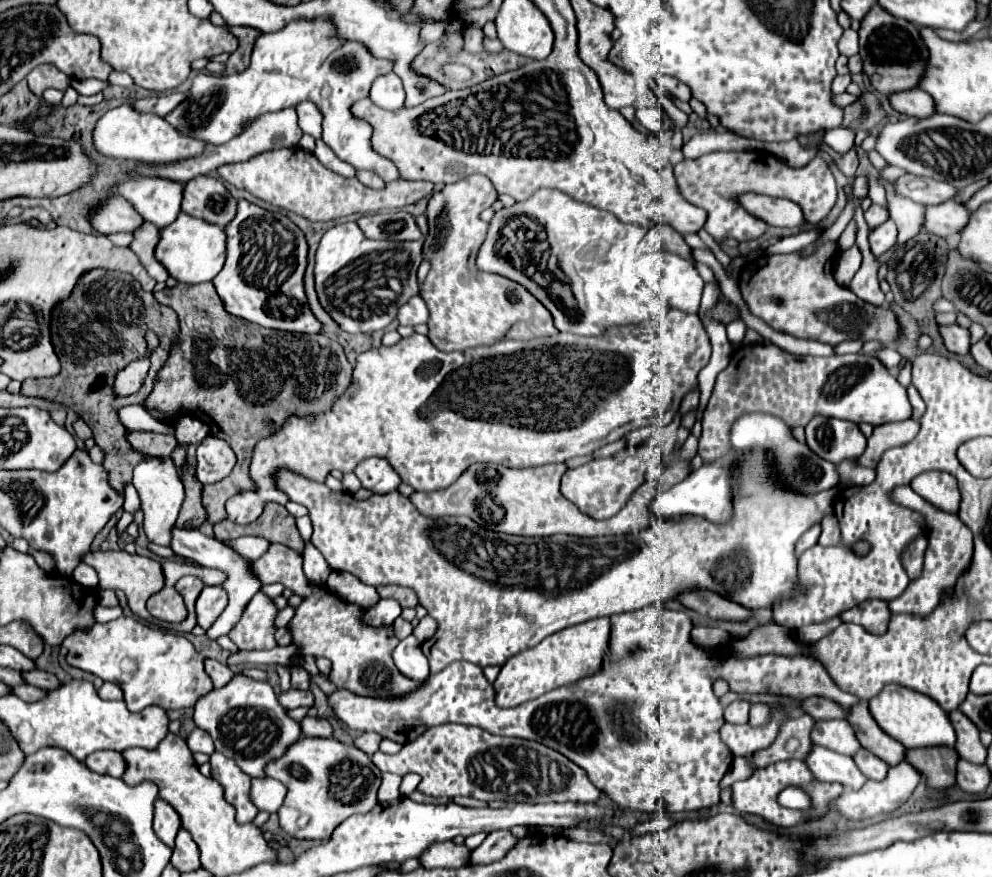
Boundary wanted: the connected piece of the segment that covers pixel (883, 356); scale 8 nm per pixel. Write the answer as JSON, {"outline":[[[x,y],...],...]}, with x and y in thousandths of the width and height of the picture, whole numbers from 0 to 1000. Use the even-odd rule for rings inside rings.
{"outline":[[[898,395],[888,397],[886,401],[882,401],[882,406],[884,406],[884,408],[888,410],[888,415],[890,415],[892,420],[896,420],[896,422],[902,422],[902,420],[906,417],[906,413],[908,413],[906,401],[904,401],[902,397],[898,397]]]}

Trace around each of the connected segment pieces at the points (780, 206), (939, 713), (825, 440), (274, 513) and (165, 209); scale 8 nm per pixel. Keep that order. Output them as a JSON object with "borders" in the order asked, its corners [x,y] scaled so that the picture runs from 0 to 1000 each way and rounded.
{"borders":[[[[749,221],[745,223],[745,233],[749,233],[749,237],[759,244],[761,249],[777,255],[777,258],[801,258],[801,255],[809,255],[809,242],[807,237],[797,230],[797,228],[789,228],[789,226],[777,226],[777,223],[769,223],[769,221]]],[[[894,780],[882,796],[878,796],[878,816],[886,830],[898,842],[906,844],[912,853],[932,853],[932,851],[961,851],[963,832],[957,823],[955,812],[936,794],[910,784],[906,780]]],[[[822,474],[811,488],[814,509],[830,525],[848,529],[850,525],[862,525],[872,515],[874,499],[866,486],[852,479]]],[[[269,575],[265,588],[251,597],[251,611],[263,611],[271,618],[281,618],[299,629],[305,629],[305,616],[299,607],[297,591],[285,582],[285,577]]],[[[138,203],[116,210],[112,221],[126,226],[144,251],[154,253],[162,262],[180,244],[184,210],[168,203]]]]}

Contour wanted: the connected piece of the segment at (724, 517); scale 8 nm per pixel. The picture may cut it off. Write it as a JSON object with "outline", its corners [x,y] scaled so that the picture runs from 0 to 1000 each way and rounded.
{"outline":[[[727,522],[715,531],[707,531],[703,538],[695,540],[689,550],[670,556],[658,572],[656,572],[656,584],[660,586],[662,593],[672,593],[689,586],[701,586],[701,588],[709,588],[717,595],[733,595],[737,591],[739,584],[739,575],[737,575],[737,522]]]}

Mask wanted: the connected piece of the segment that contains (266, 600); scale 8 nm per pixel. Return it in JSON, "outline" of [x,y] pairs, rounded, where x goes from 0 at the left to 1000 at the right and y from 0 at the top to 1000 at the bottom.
{"outline":[[[259,675],[249,689],[241,712],[231,721],[231,727],[241,737],[241,741],[271,741],[277,739],[277,714],[275,705],[279,693],[271,680]]]}

